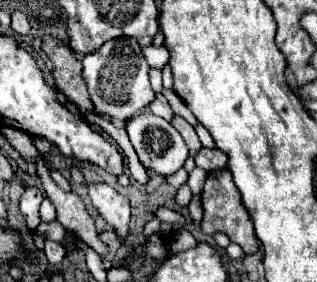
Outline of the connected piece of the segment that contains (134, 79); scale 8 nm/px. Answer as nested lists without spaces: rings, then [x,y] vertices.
[[[121,37],[107,41],[99,51],[83,57],[83,79],[87,83],[93,105],[109,105],[109,117],[127,121],[155,101],[155,91],[149,83],[149,65],[135,39]]]

